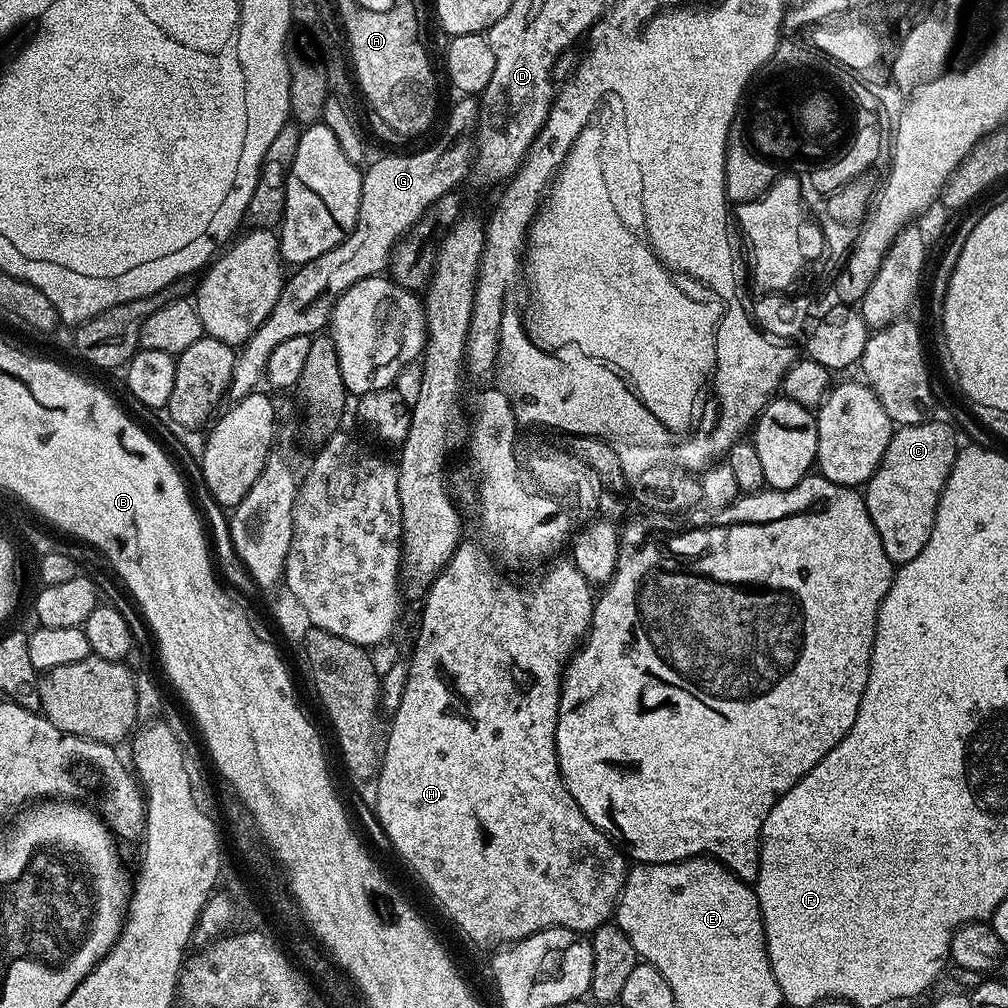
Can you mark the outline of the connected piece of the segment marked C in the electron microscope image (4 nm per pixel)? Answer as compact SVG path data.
M935 418L923 424L899 425L892 433L890 446L886 446L886 454L882 454L878 470L874 470L868 483L863 485L862 495L870 522L874 522L874 530L878 530L878 538L882 538L882 550L886 550L886 558L890 558L893 565L918 558L922 546L930 542L936 507L958 451L950 428Z

